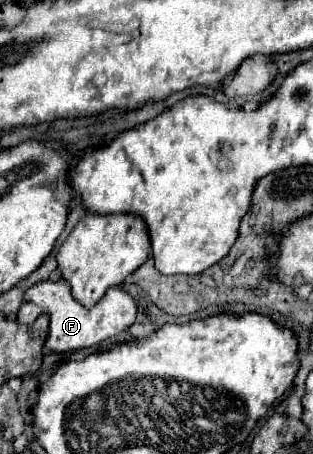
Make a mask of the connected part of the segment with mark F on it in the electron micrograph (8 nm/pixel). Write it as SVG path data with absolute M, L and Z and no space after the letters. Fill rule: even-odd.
M46 279L44 283L36 283L36 287L28 289L28 295L24 295L24 303L20 305L18 321L32 323L42 313L46 313L50 317L50 333L46 339L46 347L52 351L64 353L64 351L72 351L72 349L92 347L108 337L114 337L116 333L122 333L124 329L128 329L136 319L136 301L122 287L112 287L94 307L86 309L80 303L76 303L66 279L56 279L56 281Z

